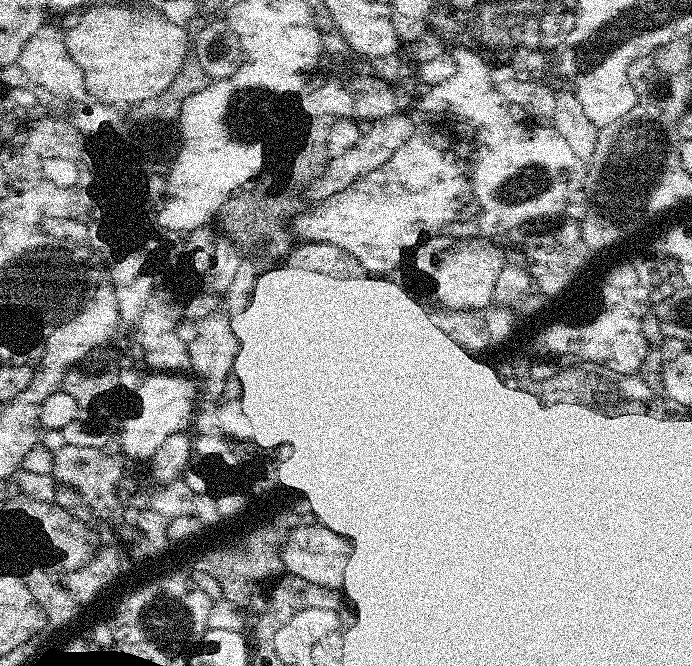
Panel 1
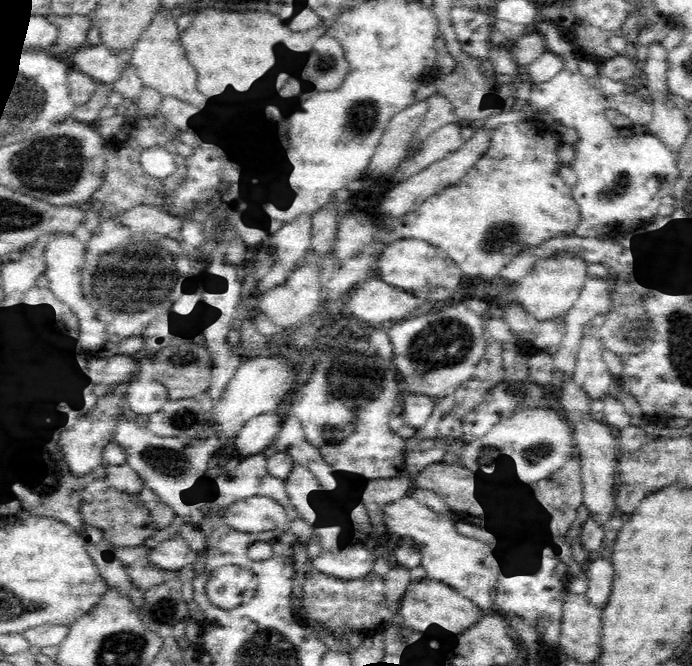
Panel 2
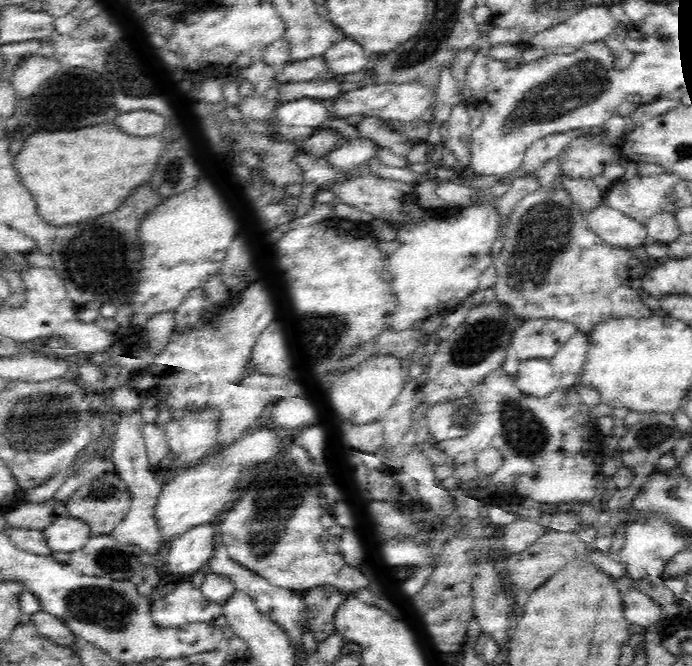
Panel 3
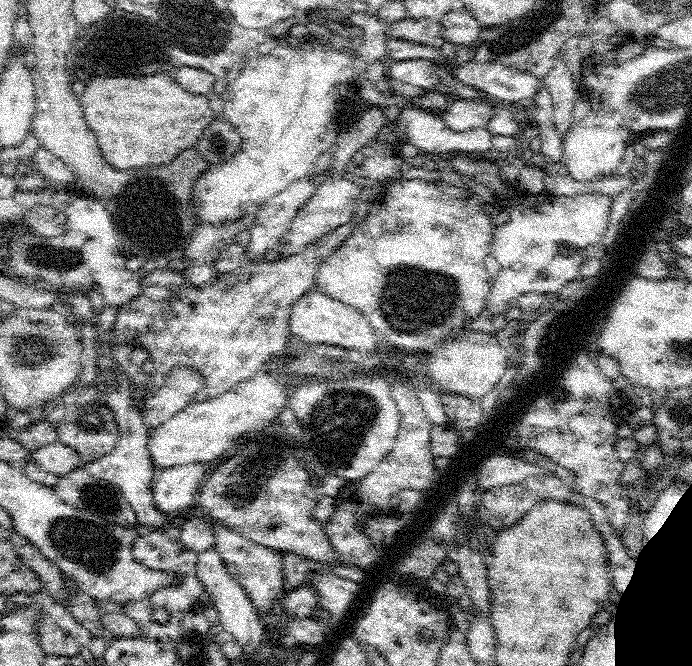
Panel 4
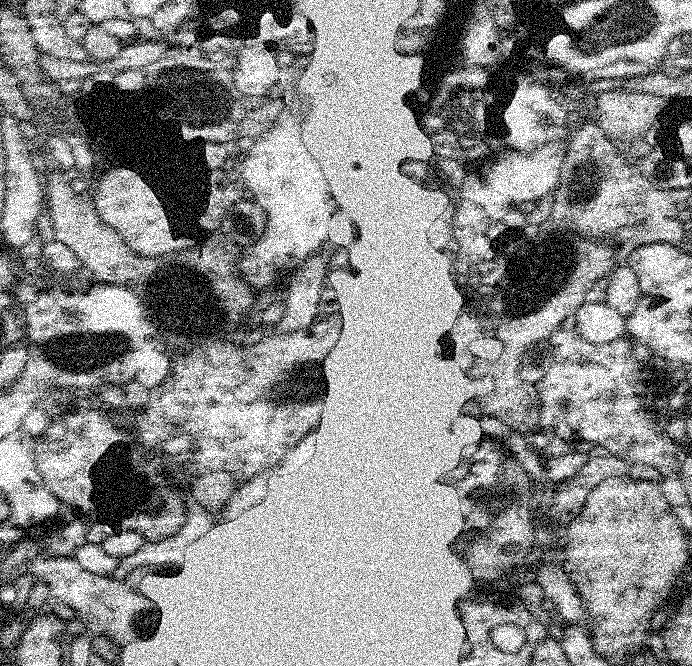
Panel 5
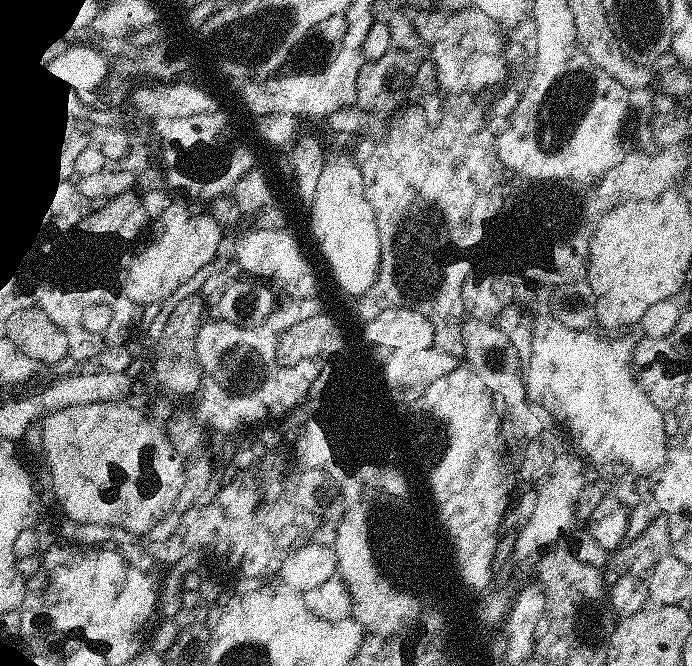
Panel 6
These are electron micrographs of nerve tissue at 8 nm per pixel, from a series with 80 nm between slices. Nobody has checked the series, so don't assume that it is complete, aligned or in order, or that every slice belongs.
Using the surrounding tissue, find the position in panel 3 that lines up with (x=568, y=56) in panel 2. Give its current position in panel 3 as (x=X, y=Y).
(x=366, y=148)

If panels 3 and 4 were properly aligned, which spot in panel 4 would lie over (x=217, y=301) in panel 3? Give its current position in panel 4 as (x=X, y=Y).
(x=251, y=267)

